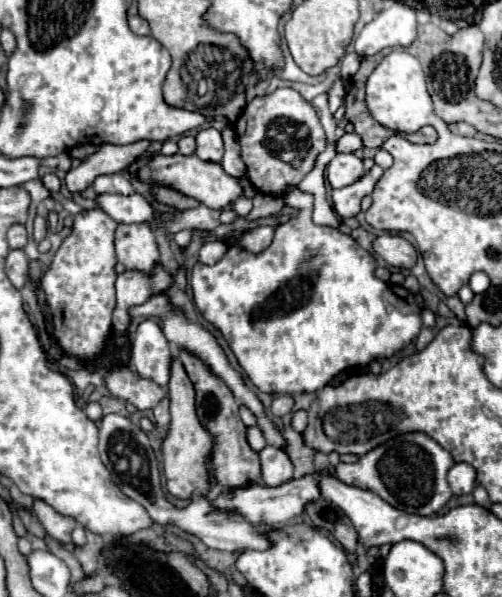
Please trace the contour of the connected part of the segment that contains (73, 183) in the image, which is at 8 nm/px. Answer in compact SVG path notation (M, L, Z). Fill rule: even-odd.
M140 140L128 146L116 146L116 144L102 144L98 152L88 156L80 166L72 168L66 174L66 186L70 192L82 192L88 188L98 176L102 174L114 174L126 170L140 154L148 150L150 142Z

